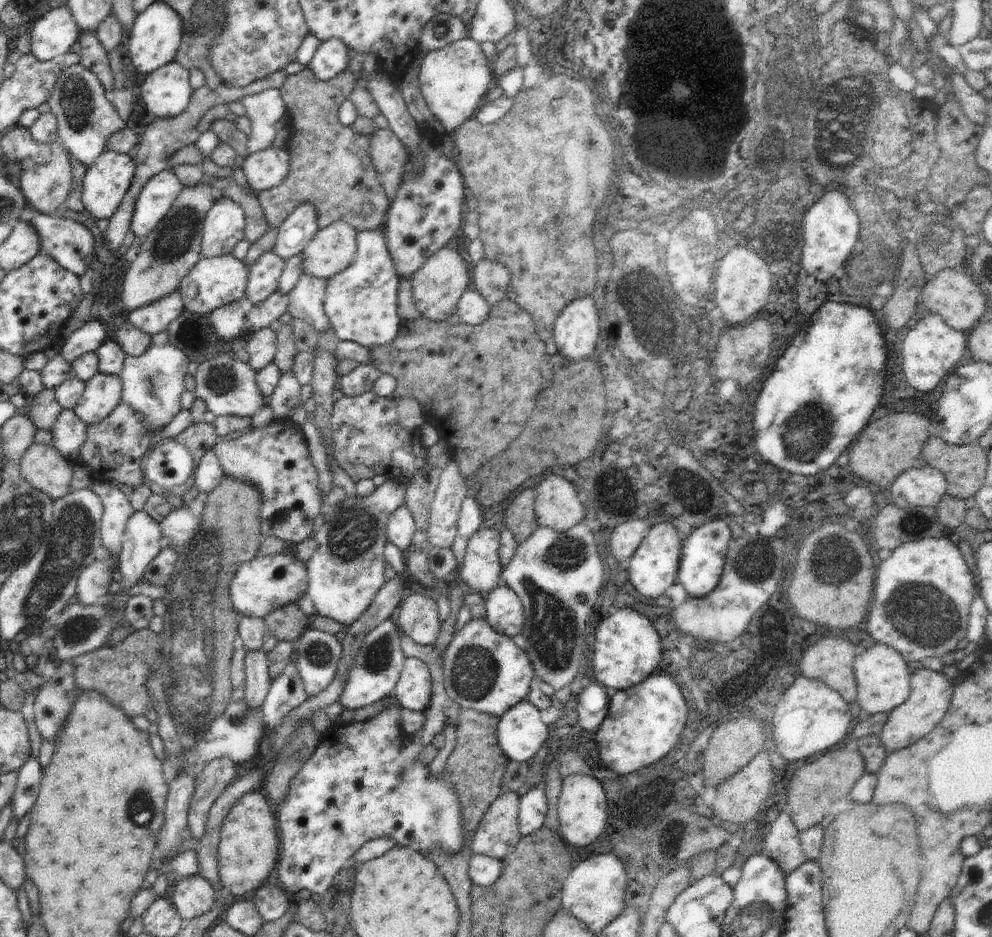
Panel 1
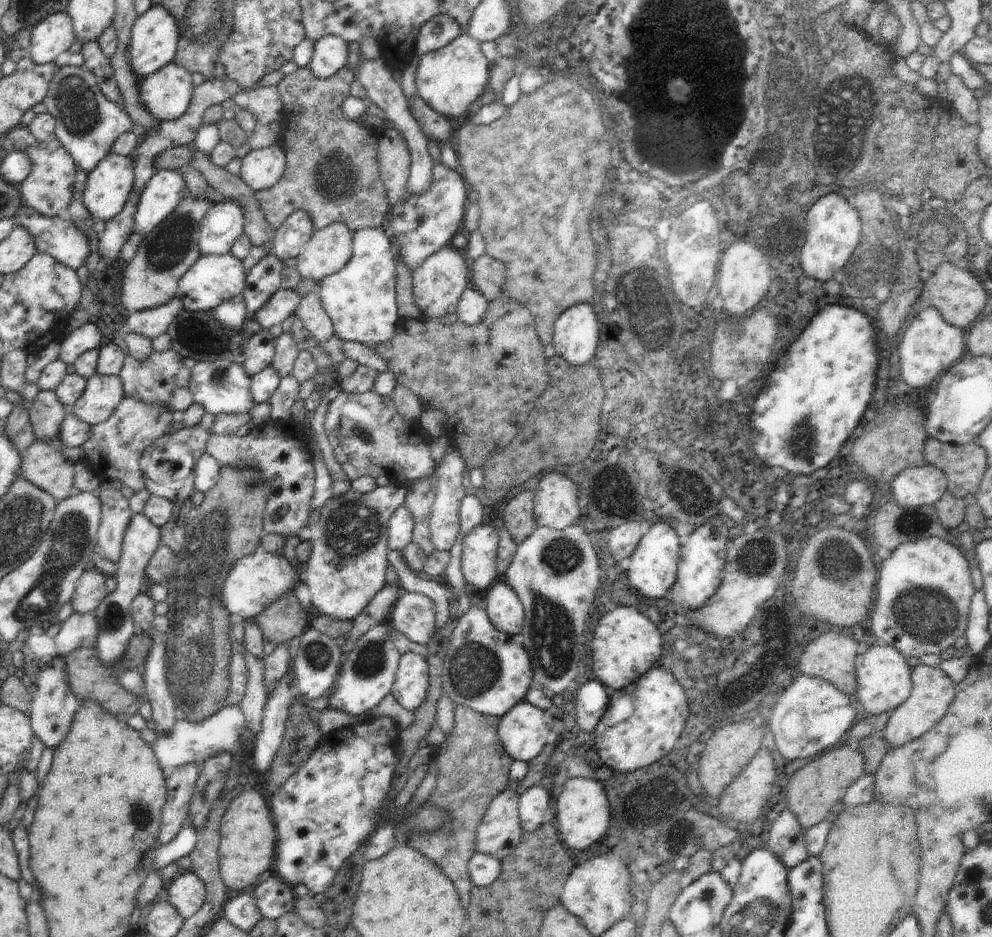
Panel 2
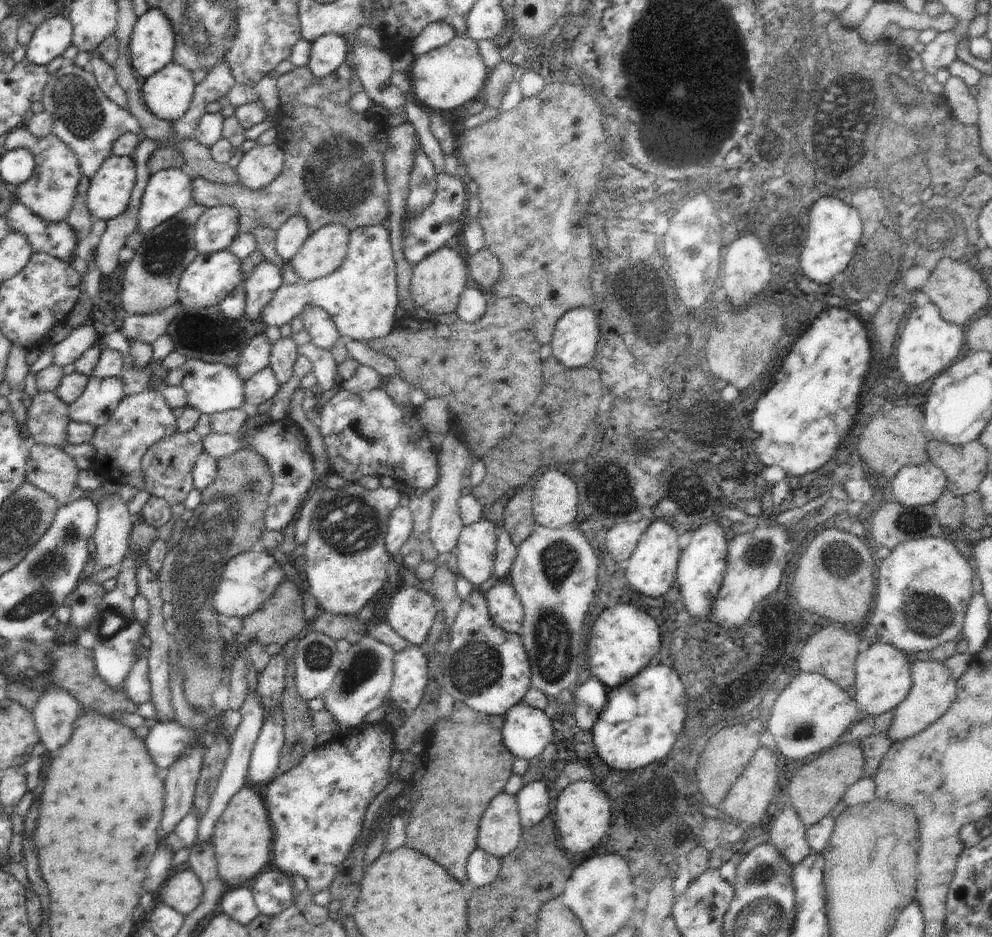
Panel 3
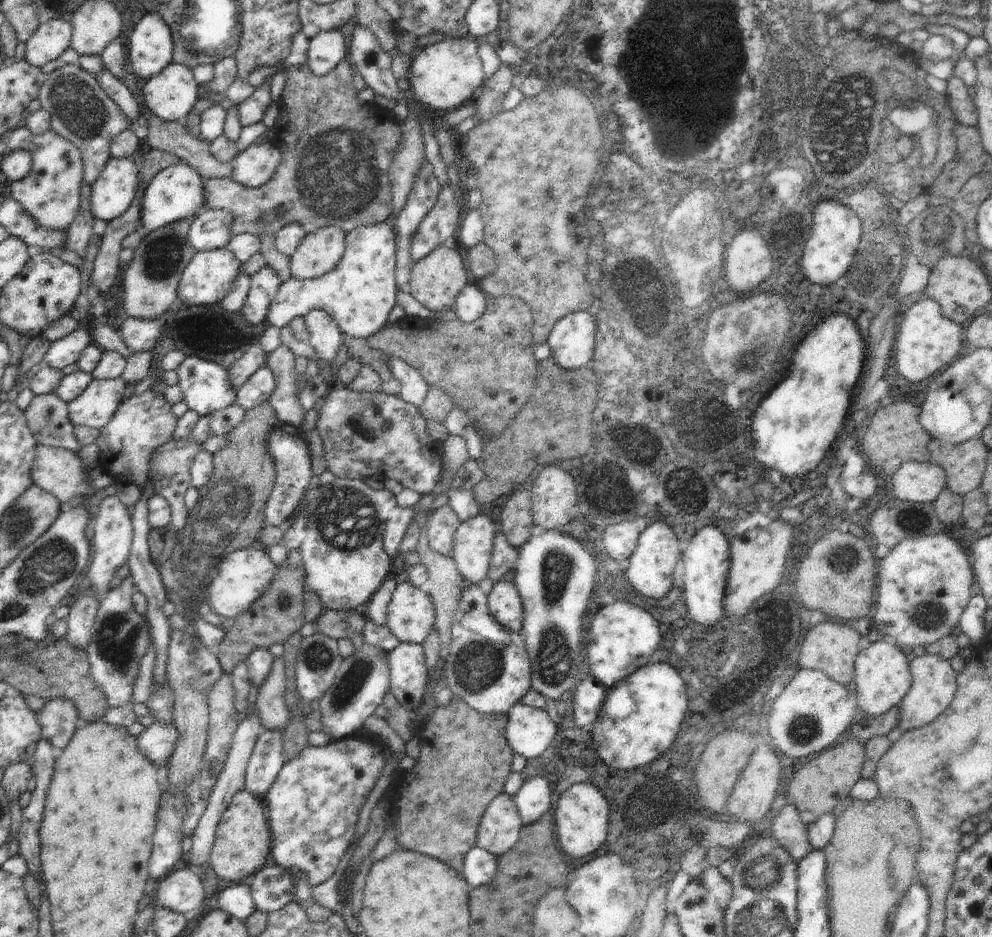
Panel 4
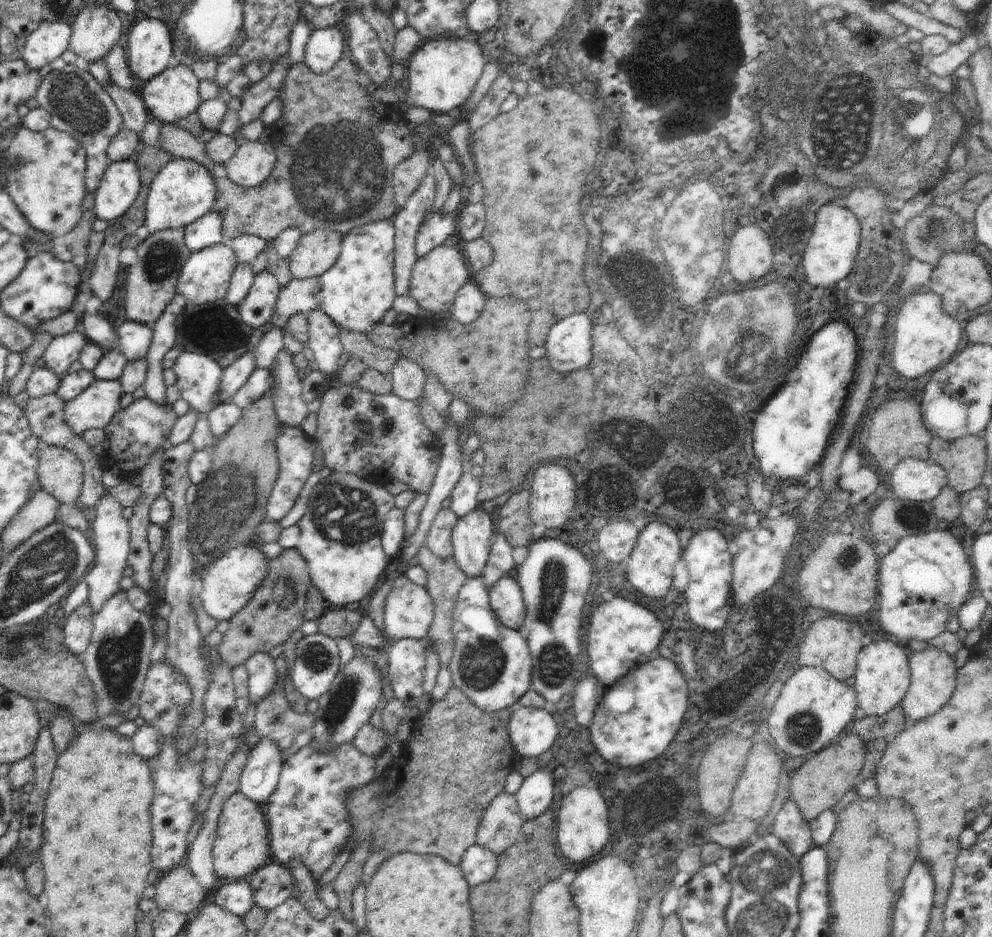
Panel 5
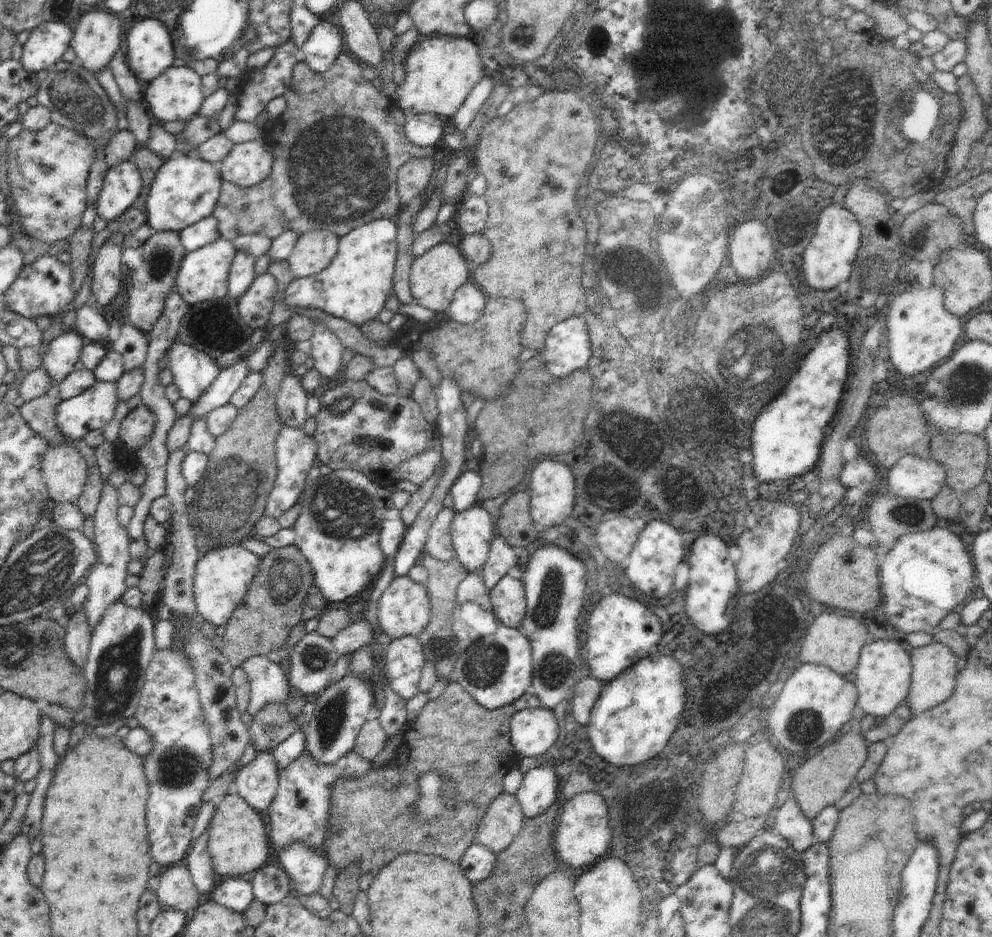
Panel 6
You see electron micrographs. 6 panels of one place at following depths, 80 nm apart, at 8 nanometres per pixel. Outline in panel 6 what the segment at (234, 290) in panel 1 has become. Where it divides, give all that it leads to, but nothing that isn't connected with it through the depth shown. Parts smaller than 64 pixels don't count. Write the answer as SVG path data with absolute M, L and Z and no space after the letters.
M220 236L214 242L188 253L180 264L175 281L175 292L189 305L194 306L208 300L222 299L227 296L229 273L236 257L237 243Z

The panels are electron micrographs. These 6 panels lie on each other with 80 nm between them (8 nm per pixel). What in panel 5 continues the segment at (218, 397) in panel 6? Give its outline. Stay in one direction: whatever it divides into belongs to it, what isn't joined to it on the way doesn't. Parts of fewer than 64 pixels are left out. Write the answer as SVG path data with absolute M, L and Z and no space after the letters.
M254 351L244 354L224 369L222 378L220 378L220 392L218 392L220 402L226 403L234 397L234 394L244 386L254 370L257 370Z

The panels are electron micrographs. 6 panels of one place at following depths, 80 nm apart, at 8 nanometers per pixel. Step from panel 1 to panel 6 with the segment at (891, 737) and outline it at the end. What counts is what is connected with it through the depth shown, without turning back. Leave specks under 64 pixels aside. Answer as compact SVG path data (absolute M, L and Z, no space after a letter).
M930 642L922 647L910 650L912 660L912 676L909 694L905 699L906 704L912 710L912 717L932 710L934 706L942 704L944 700L948 700L954 691L955 679L958 674L956 655L949 646L939 644L938 642Z

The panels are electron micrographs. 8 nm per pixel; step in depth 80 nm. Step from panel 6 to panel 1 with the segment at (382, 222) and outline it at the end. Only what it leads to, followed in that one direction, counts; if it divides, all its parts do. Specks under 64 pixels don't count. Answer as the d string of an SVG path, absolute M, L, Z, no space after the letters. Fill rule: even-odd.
M382 228L359 231L357 234L357 259L346 270L327 279L324 310L329 318L329 326L334 329L338 340L354 341L360 346L373 350L377 346L389 345L398 334L403 319L398 316L398 287L400 276L395 269L391 254L388 252ZM276 291L266 300L253 305L248 315L245 316L249 332L270 327L276 319L287 311L288 303L288 295Z

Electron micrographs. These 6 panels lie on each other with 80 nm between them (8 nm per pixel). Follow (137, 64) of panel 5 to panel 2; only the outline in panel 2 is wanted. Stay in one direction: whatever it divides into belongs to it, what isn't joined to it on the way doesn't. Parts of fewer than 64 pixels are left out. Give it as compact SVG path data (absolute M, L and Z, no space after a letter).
M153 4L144 14L139 15L132 27L127 50L130 66L138 78L142 80L172 62L181 38L177 20L163 4Z

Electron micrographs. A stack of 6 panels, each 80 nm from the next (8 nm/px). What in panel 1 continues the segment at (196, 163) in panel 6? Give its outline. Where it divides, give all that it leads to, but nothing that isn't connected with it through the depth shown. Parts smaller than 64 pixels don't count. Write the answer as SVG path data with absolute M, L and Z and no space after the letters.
M166 168L150 178L138 195L129 230L145 238L166 216L183 188L172 169Z

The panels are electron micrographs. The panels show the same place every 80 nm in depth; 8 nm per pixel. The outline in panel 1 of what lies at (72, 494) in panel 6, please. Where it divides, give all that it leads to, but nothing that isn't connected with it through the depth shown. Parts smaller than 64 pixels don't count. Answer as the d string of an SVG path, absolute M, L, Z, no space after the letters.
M32 443L22 455L19 471L35 489L45 492L53 501L66 496L72 489L72 463L68 462L52 445Z

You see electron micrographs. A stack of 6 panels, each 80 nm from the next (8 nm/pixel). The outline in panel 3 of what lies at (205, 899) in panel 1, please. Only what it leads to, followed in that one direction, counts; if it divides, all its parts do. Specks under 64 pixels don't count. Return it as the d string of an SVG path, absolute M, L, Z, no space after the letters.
M184 869L180 873L173 872L170 877L163 883L157 892L156 901L162 902L186 916L190 914L200 903L203 897L203 884L200 882L198 875L188 869Z

